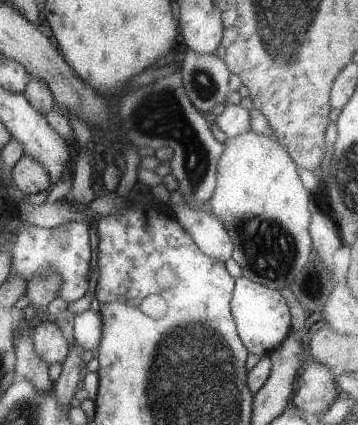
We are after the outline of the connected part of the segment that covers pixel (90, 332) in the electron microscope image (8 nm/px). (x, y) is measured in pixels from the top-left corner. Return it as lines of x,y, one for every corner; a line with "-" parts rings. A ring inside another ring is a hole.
91,308
77,314
72,319
74,339
83,350
92,351
100,344
104,327
99,311

